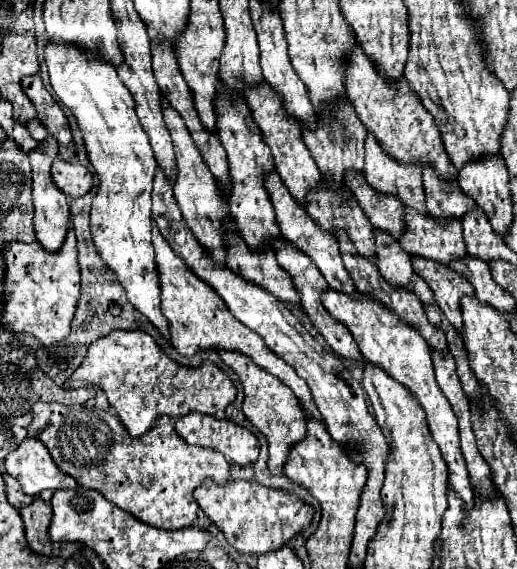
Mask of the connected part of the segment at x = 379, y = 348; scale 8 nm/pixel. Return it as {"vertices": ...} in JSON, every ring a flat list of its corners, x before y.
{"vertices":[[324,289,322,293,322,305,326,311,336,317,340,323,344,323,354,341,358,343,362,355,366,361,372,361,374,365,380,365,390,377,394,377,398,383,406,385,414,397,420,401,420,405,426,411,428,427,438,443,442,457,448,463,448,485,466,501,466,505,472,505,472,485,468,481,468,471,464,465,464,457,460,453,460,439,458,439,458,421,456,415,440,391,436,379,434,379,434,369,432,369,432,359,430,359,430,345,416,333,416,329,408,329,400,317,396,317,390,309,384,309,380,301,374,297,364,297,364,293,340,293,336,289]]}

